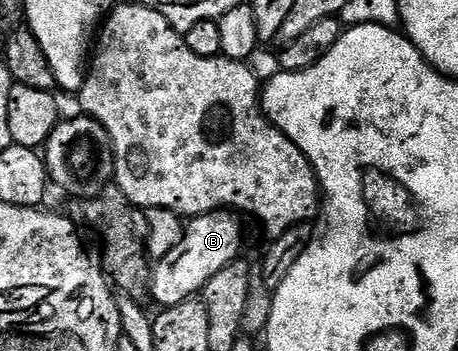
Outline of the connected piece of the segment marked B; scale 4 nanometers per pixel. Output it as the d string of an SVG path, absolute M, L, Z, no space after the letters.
M217 211L206 213L203 217L193 217L187 222L182 243L178 243L170 255L152 265L150 297L157 301L157 306L177 305L197 296L204 285L210 283L218 271L222 271L222 267L241 256L240 225L235 219L231 212Z

